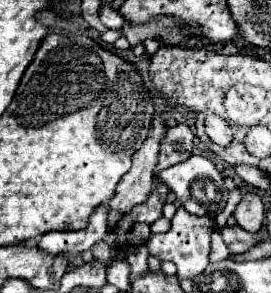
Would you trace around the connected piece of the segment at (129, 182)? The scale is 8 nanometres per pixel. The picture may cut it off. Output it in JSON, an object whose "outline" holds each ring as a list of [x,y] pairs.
{"outline":[[[155,113],[153,123],[151,123],[149,139],[131,157],[133,165],[123,175],[123,179],[119,181],[117,193],[109,201],[109,207],[117,209],[121,213],[129,213],[133,205],[139,205],[139,203],[147,201],[149,193],[153,191],[153,167],[157,165],[159,145],[161,145],[161,139],[163,139],[165,131],[167,131],[165,115],[163,113]]]}

